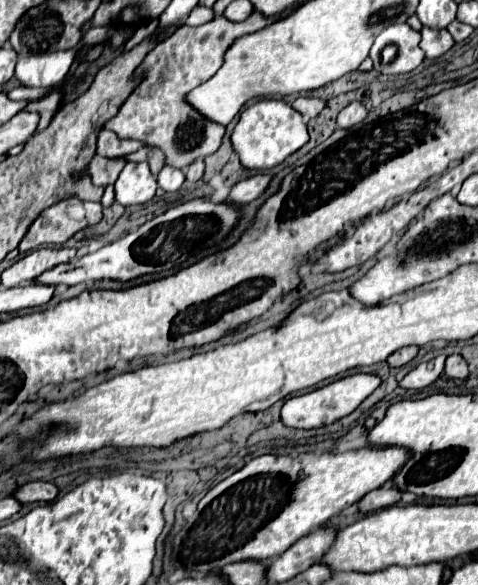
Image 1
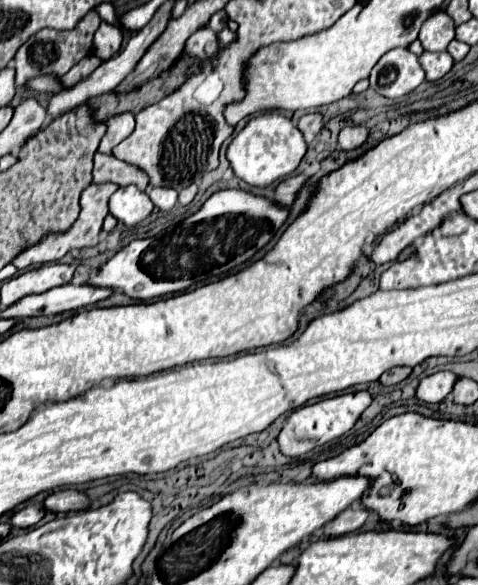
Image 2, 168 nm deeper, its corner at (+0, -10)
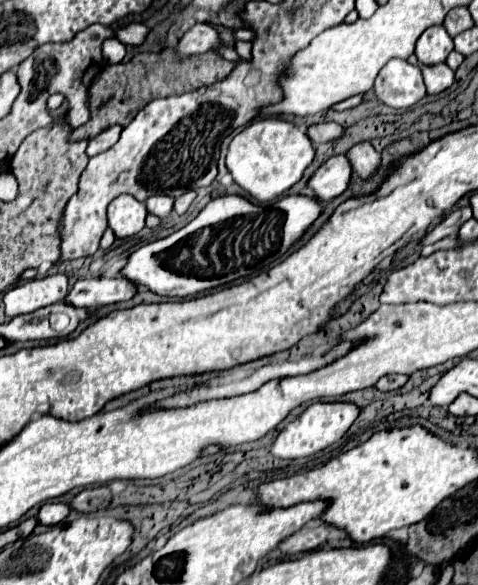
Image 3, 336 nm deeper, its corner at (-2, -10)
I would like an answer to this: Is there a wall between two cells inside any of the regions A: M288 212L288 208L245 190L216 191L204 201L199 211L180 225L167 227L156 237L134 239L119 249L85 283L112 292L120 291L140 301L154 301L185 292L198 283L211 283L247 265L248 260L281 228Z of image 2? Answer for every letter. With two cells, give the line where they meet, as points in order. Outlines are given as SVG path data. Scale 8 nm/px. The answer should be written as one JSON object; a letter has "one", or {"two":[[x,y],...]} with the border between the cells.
{"A":"one"}

